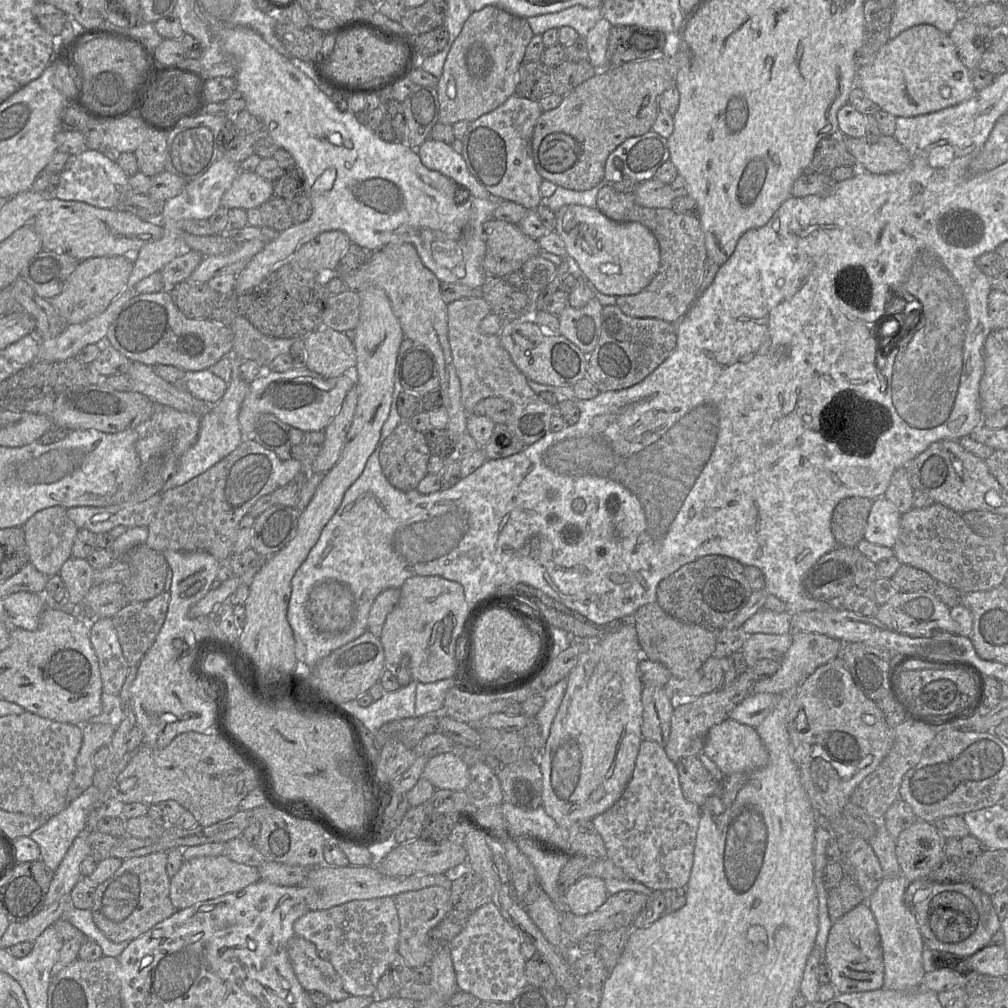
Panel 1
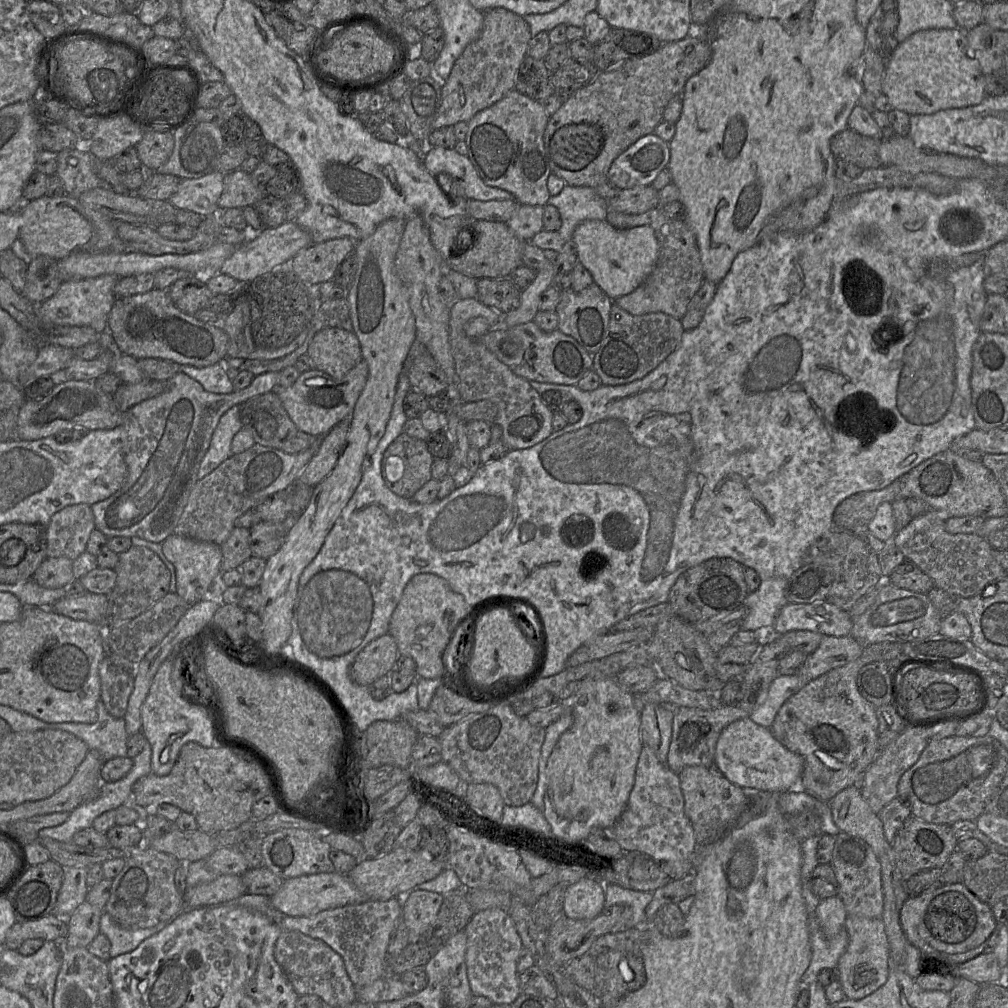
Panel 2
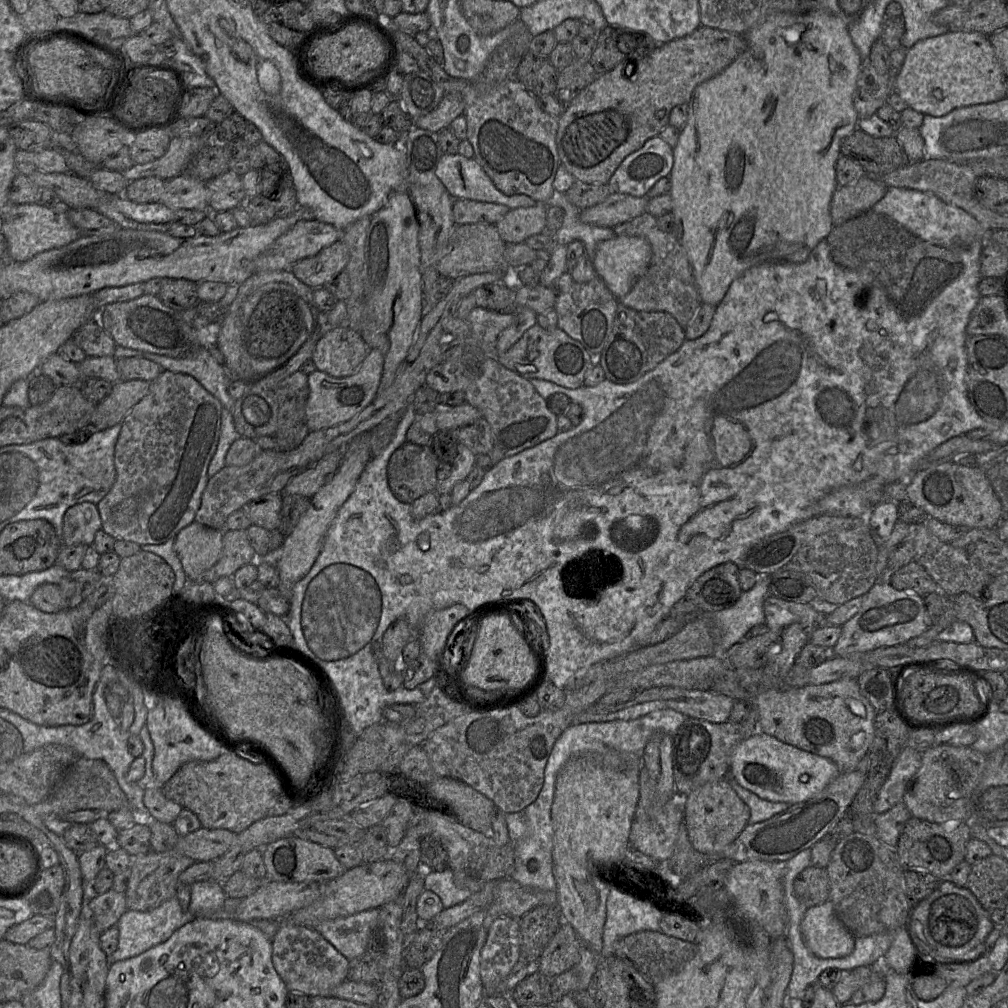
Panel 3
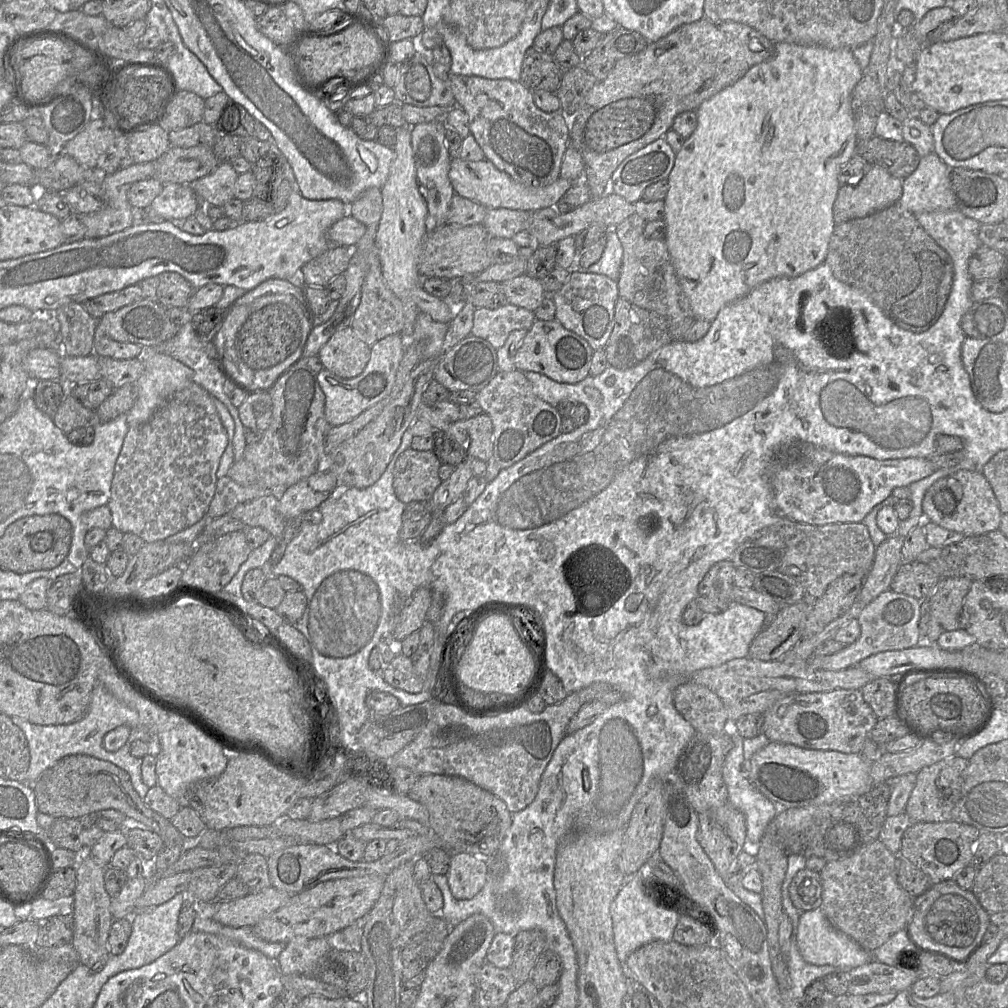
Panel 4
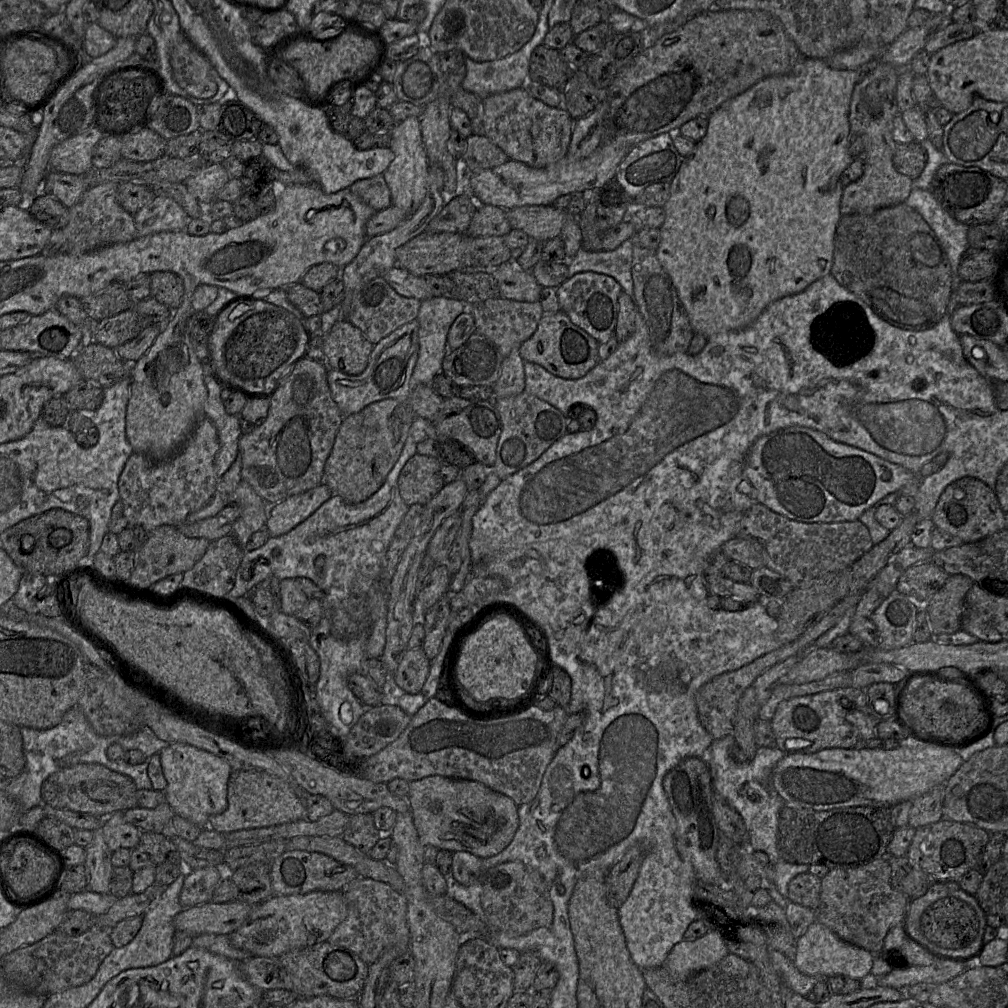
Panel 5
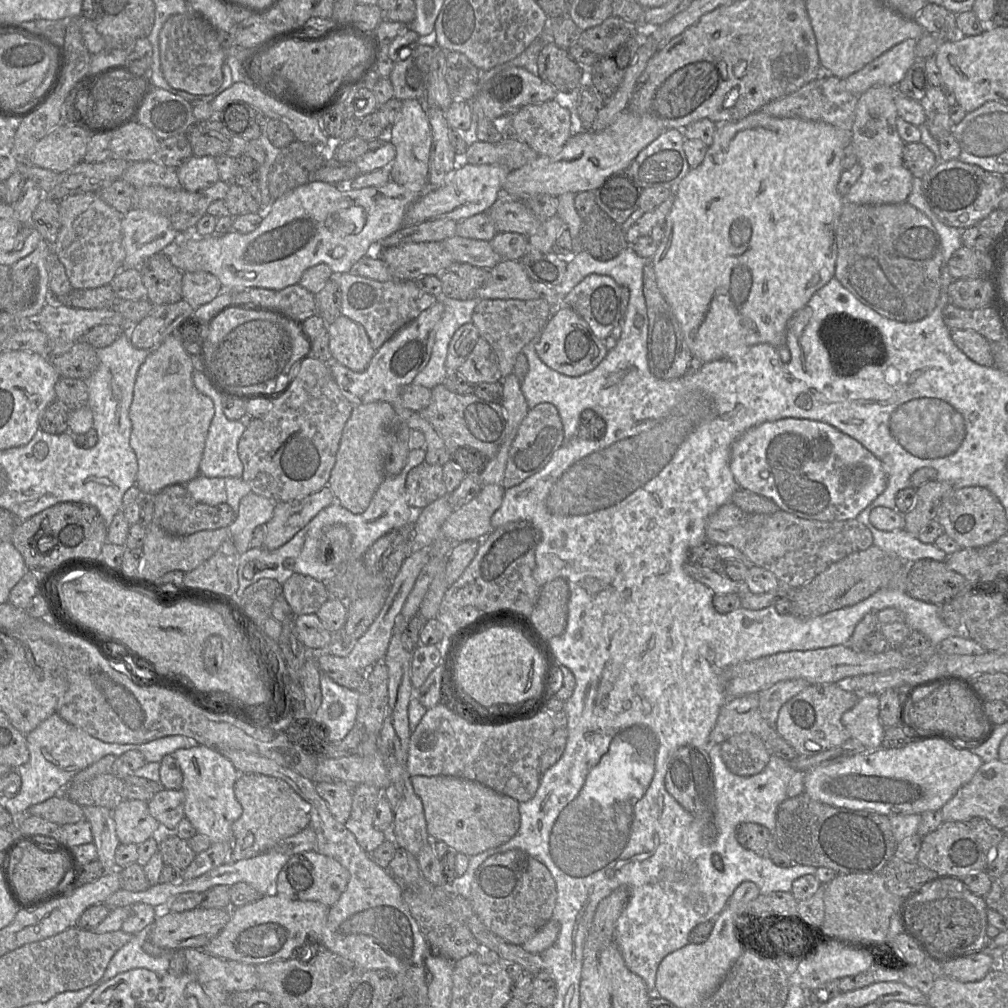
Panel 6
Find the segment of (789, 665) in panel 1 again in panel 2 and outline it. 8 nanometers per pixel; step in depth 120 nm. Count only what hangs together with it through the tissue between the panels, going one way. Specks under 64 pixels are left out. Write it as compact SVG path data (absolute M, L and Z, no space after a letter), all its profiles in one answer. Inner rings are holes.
M828 636L823 638L817 649L808 654L798 674L813 680L826 672L856 660L862 654L863 645L851 636Z

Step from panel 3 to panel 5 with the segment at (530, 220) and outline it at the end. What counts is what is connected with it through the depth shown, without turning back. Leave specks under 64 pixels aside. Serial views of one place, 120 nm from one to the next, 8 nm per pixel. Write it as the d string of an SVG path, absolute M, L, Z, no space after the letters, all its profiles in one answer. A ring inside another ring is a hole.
M485 204L478 206L466 233L472 237L505 236L511 229L505 209Z

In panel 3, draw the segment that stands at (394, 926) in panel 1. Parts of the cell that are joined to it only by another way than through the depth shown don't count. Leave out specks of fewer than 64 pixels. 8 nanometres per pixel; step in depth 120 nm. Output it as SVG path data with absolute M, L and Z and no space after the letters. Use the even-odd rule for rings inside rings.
M379 908L319 923L314 929L349 961L365 954Z

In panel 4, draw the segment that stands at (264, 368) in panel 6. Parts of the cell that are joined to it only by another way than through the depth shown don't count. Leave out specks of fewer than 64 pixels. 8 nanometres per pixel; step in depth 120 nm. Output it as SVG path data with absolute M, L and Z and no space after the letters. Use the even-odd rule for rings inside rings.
M272 278L268 279L255 288L246 291L240 298L236 300L236 305L230 309L222 318L221 322L218 323L218 318L216 316L217 308L210 307L201 309L197 311L192 316L193 327L195 331L198 333L200 337L206 337L209 340L209 337L212 336L211 342L213 342L216 346L218 359L220 360L223 367L239 382L243 383L244 385L248 386L251 389L259 390L259 391L266 391L271 388L275 382L279 379L279 377L289 369L294 363L298 362L302 357L303 349L305 347L306 341L308 336L312 330L313 326L313 317L314 315L307 303L307 300L304 295L303 291L304 285L300 283L300 280L297 279L296 281L287 281L283 279Z

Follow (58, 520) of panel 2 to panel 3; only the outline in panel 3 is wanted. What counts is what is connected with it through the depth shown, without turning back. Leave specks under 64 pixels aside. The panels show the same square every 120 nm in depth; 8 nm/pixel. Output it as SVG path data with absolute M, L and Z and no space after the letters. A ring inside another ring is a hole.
M83 502L69 507L63 516L61 540L63 546L91 546L97 531L102 529L97 506Z

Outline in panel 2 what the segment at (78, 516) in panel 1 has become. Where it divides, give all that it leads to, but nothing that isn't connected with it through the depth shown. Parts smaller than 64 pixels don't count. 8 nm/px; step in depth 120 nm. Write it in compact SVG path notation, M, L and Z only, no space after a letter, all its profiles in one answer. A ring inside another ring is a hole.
M177 372L171 379L167 380L168 389L165 392L163 392L162 394L156 397L144 400L131 407L127 412L124 412L124 419L122 425L127 431L127 441L124 447L124 460L128 469L128 477L124 482L123 486L116 493L114 493L112 496L110 496L109 498L103 501L91 505L91 510L94 515L95 529L98 529L107 538L139 537L153 543L162 543L169 535L173 534L177 526L177 523L179 521L179 518L185 508L190 492L193 486L195 485L195 483L198 481L197 473L198 473L199 465L209 448L213 432L217 427L221 416L228 409L230 409L235 405L241 405L245 401L257 395L262 395L264 393L274 391L278 386L279 376L280 376L280 372L267 372L267 373L259 374L254 377L250 385L245 389L237 390L237 391L235 390L232 391L232 393L230 394L217 394L217 393L206 391L199 382L195 381L194 379L190 378L189 376L187 376L182 372Z

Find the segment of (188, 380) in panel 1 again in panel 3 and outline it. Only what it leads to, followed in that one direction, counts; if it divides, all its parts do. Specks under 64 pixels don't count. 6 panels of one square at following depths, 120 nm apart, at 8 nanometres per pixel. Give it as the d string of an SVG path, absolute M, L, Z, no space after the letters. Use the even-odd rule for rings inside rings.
M116 344L115 358L140 357L159 364L164 371L184 373L194 377L223 407L233 414L235 400L228 392L229 377L223 367L210 354L207 347L200 346L195 353L185 357L169 357L160 354L123 348Z

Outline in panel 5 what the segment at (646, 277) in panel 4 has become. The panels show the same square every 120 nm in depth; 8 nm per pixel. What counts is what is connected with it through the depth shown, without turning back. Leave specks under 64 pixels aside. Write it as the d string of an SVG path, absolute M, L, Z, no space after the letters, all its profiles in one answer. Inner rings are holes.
M633 241L631 273L632 299L646 323L654 351L664 356L687 352L694 331L671 278L657 258L656 250L642 247Z

